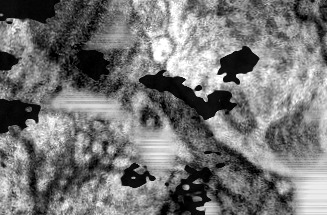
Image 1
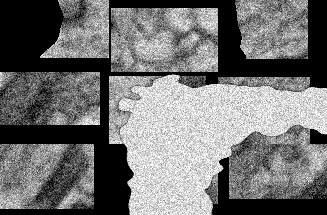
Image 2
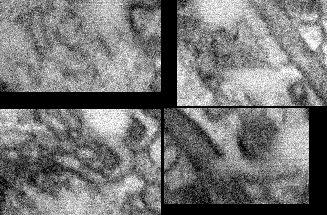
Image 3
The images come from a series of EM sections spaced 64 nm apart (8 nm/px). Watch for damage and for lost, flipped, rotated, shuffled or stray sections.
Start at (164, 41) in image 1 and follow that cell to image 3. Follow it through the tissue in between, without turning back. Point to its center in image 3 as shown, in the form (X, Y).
(311, 34)

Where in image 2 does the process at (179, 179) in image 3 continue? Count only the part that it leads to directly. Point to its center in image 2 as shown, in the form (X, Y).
(148, 23)

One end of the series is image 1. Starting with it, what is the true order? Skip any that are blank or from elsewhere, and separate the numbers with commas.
1, 2, 3

